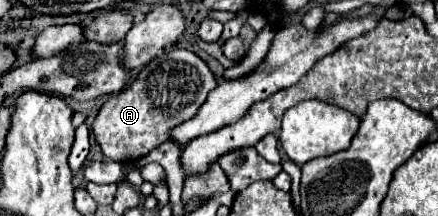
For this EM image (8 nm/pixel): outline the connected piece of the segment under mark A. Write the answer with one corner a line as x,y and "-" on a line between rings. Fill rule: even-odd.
177,49
163,57
155,57
139,71
137,79
127,89
103,103
97,119
93,121
93,133
103,155
119,163
133,163
145,157
151,149
169,139
173,127
191,119
205,103
207,93
215,87
217,79
205,61
193,51

